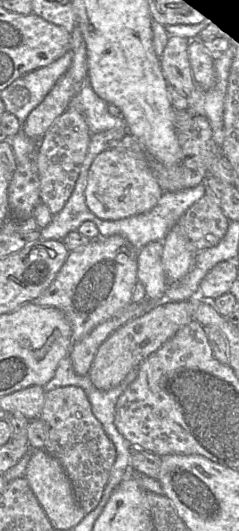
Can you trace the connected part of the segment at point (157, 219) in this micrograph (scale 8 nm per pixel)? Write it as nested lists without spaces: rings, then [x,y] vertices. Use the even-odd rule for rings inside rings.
[[[199,184],[193,188],[184,189],[175,193],[163,193],[157,205],[146,213],[115,221],[95,221],[95,225],[99,230],[100,236],[109,237],[120,235],[127,239],[136,251],[138,251],[150,242],[162,242],[169,231],[179,223],[185,212],[205,194],[204,184]]]

